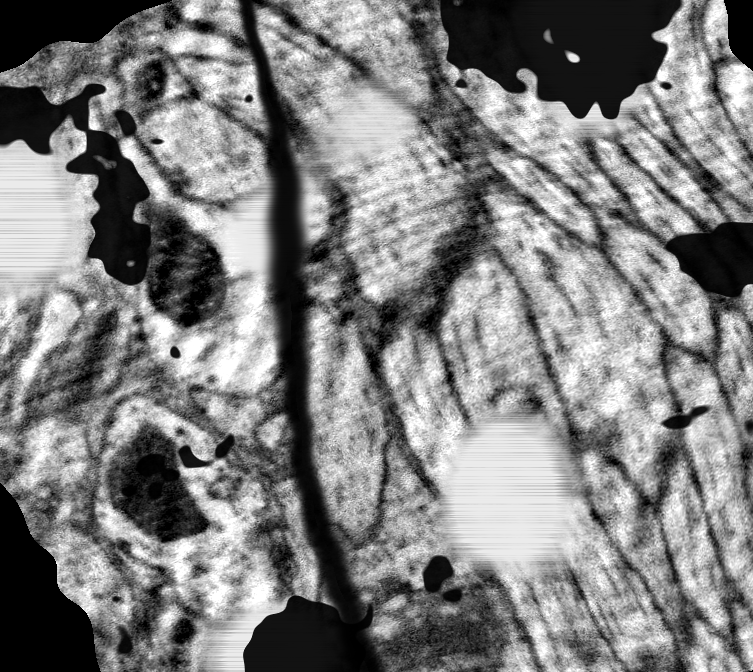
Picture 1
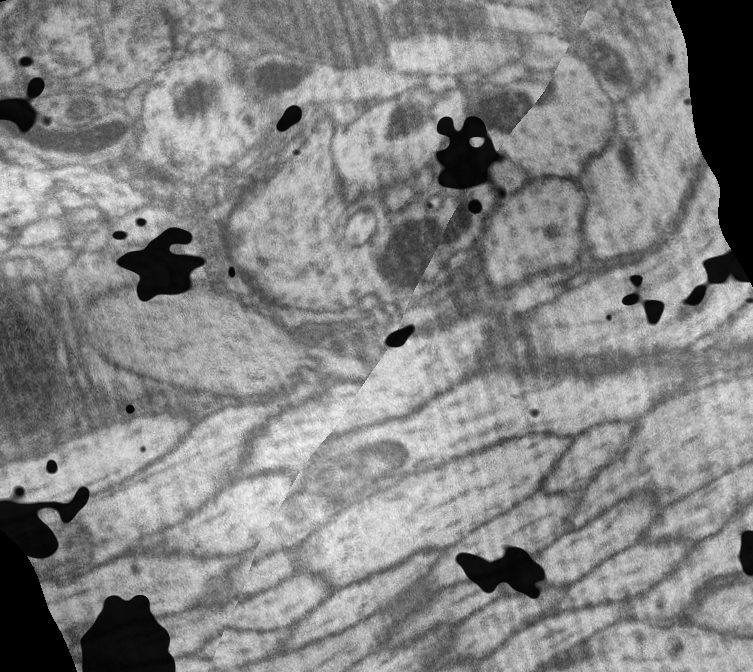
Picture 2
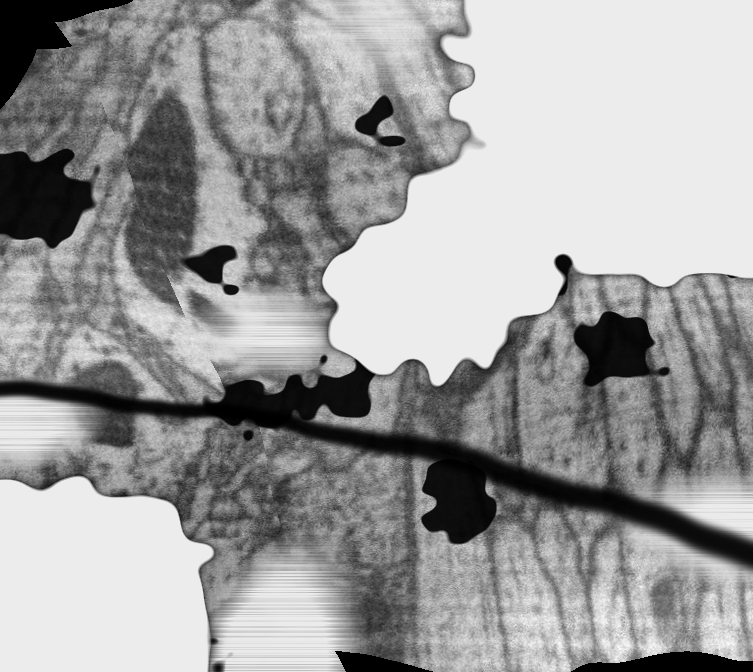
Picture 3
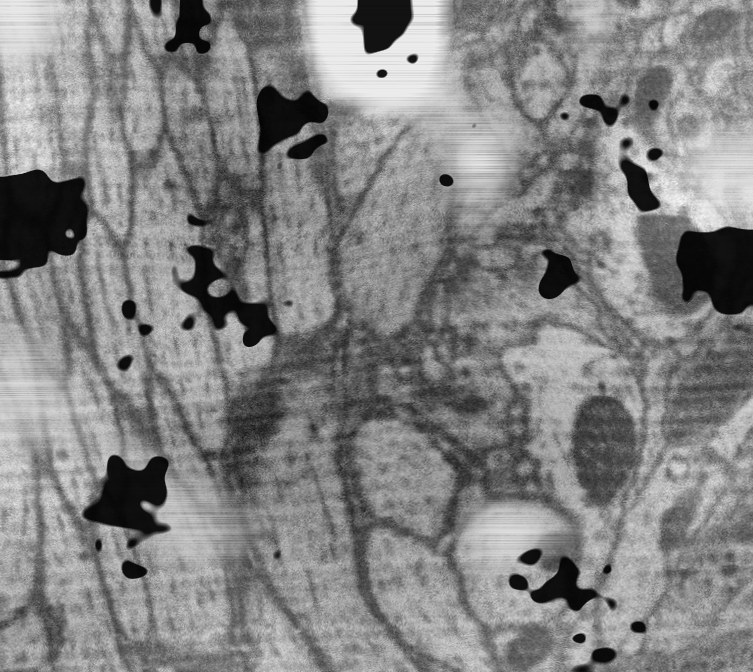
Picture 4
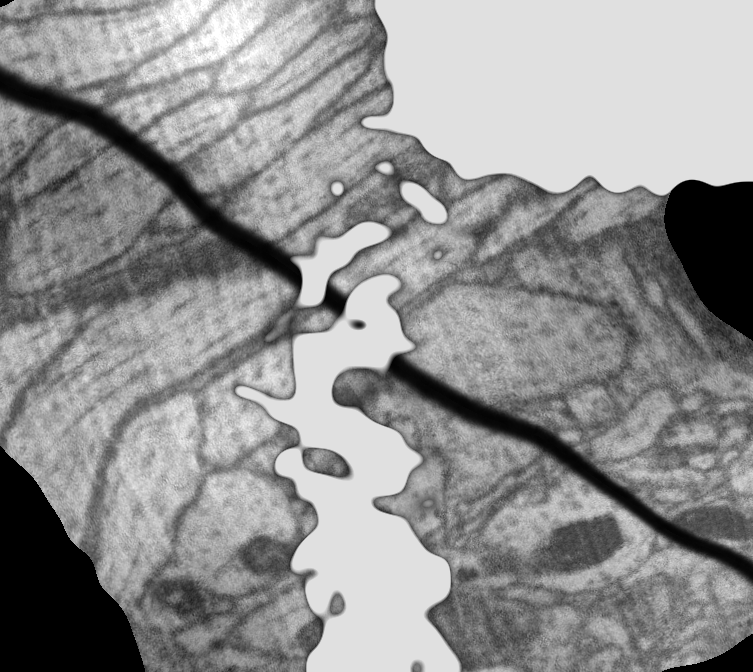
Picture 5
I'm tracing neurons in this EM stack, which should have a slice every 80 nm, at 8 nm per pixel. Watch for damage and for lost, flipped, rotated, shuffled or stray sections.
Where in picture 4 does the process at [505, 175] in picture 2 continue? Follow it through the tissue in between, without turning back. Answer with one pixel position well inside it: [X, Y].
[470, 498]

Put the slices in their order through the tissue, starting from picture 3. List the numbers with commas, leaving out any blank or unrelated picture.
3, 1, 4, 5, 2

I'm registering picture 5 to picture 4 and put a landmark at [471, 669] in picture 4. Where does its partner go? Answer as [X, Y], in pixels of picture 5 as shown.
[115, 554]

